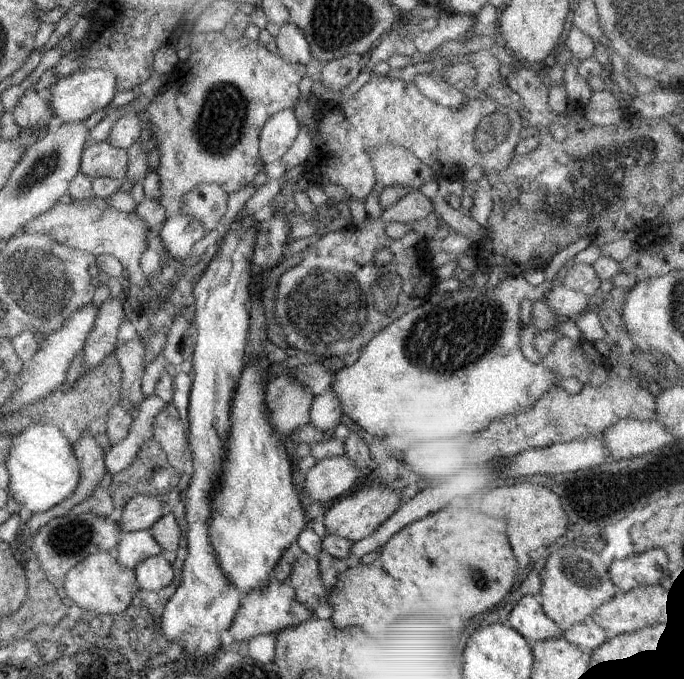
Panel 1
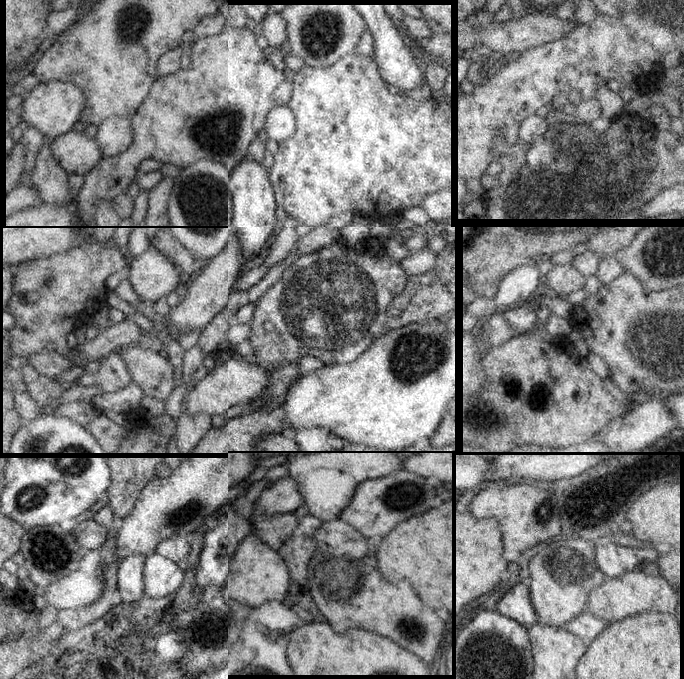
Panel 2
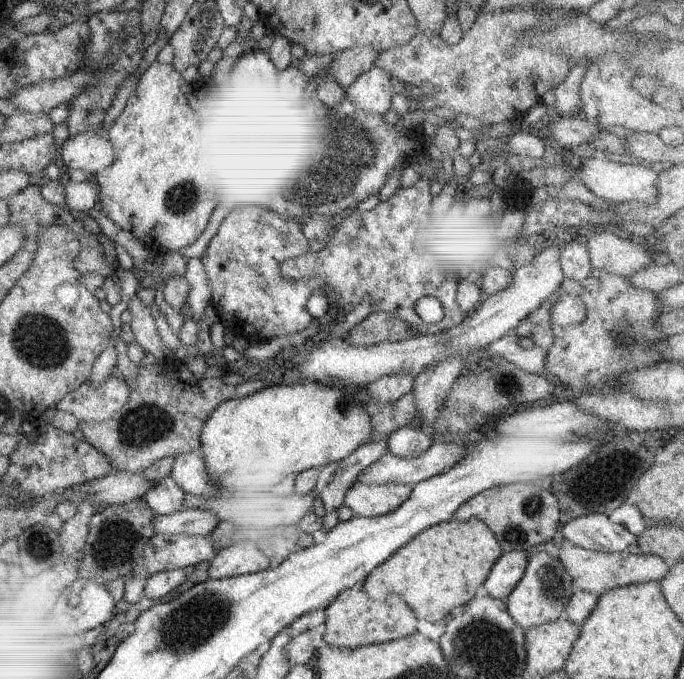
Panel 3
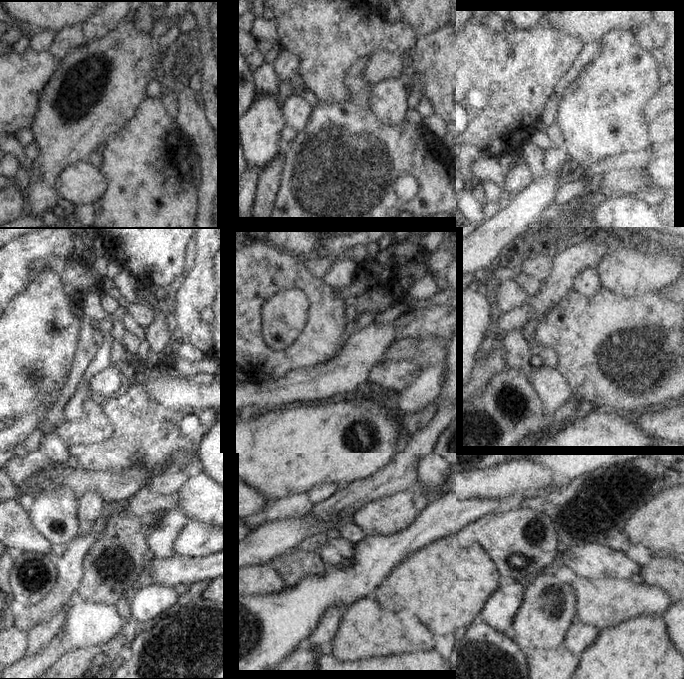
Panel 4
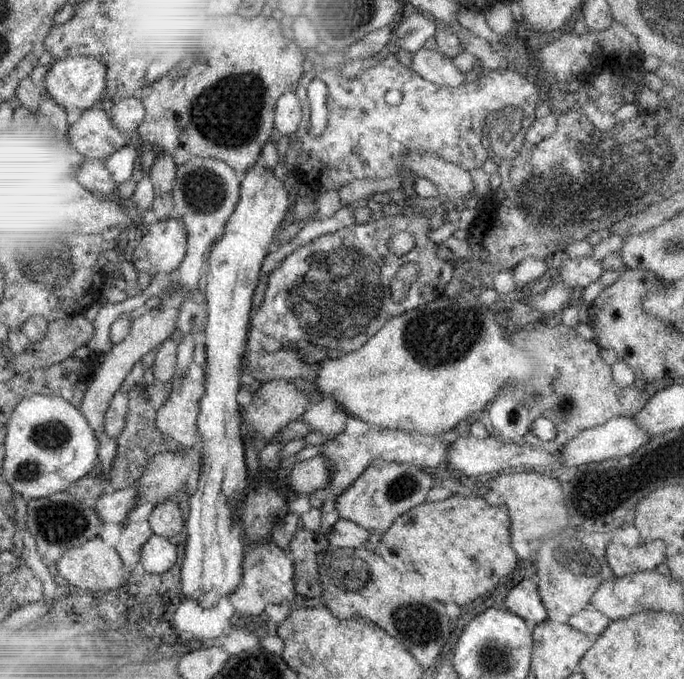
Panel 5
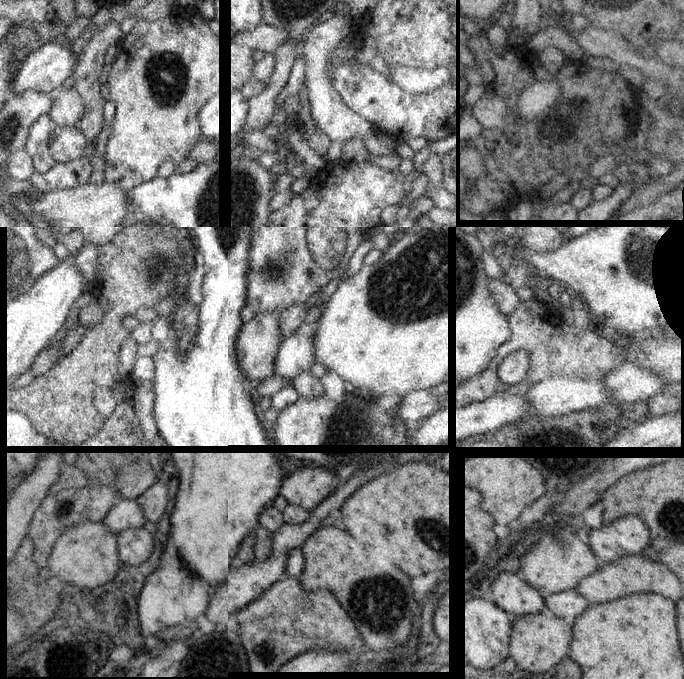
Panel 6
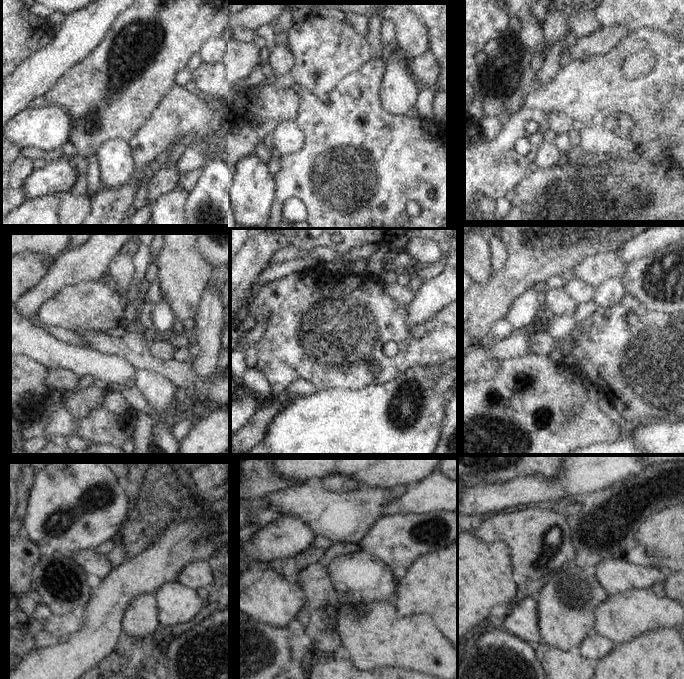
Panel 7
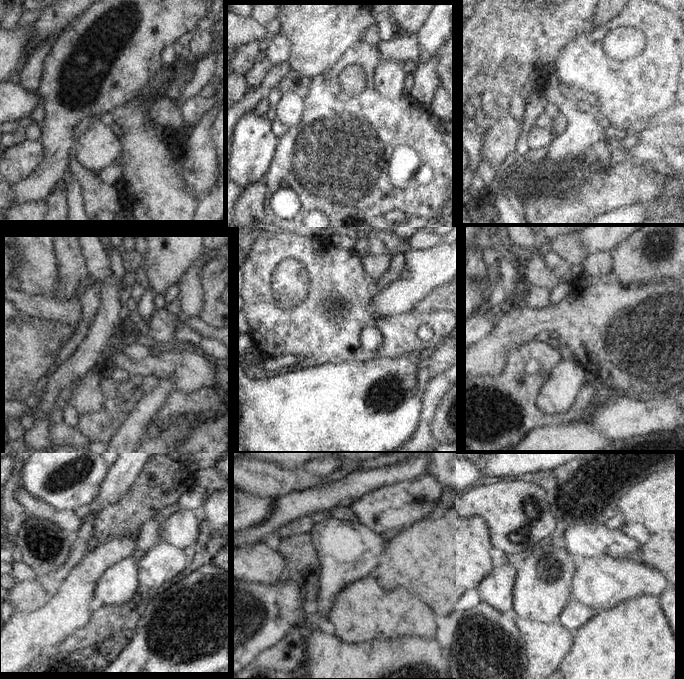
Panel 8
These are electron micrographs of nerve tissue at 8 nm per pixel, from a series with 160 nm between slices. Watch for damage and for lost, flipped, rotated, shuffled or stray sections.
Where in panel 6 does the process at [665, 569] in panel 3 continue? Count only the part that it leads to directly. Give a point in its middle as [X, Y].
[630, 575]

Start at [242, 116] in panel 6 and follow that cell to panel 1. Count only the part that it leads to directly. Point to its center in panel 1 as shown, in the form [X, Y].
[277, 136]

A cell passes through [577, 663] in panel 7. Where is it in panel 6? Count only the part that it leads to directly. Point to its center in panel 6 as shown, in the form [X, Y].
[540, 641]

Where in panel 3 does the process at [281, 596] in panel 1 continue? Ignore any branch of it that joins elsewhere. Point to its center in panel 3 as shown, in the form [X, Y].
[243, 558]

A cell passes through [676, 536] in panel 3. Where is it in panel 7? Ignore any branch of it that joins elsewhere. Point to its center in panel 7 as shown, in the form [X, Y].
[683, 586]

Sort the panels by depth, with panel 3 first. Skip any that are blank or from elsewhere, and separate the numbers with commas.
3, 4, 8, 7, 2, 5, 1, 6

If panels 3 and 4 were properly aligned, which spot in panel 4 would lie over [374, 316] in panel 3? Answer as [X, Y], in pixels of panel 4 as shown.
[378, 347]

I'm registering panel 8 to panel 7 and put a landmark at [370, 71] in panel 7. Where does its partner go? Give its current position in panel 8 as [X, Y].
[368, 50]

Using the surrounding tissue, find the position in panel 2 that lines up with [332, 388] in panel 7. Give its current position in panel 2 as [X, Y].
[321, 361]

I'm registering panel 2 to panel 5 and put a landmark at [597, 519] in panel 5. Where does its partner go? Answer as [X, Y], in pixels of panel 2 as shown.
[592, 529]

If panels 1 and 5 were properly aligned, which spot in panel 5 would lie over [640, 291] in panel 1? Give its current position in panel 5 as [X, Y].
[646, 284]

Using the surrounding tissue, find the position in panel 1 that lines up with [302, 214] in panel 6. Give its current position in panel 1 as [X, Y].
[343, 243]

